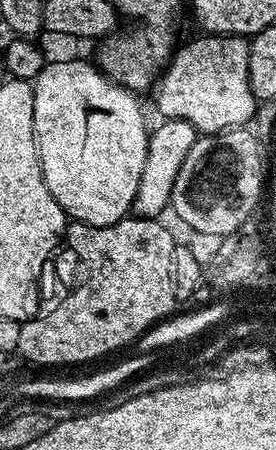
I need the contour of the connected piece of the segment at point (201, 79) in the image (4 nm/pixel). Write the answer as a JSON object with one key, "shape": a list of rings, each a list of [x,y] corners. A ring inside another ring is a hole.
{"shape":[[[200,34],[197,37],[197,40],[192,40],[181,48],[179,45],[173,51],[166,67],[159,73],[158,83],[154,88],[156,104],[161,112],[159,115],[169,120],[186,120],[193,124],[200,134],[245,127],[258,107],[258,101],[252,92],[248,77],[249,41],[242,36]]]}

